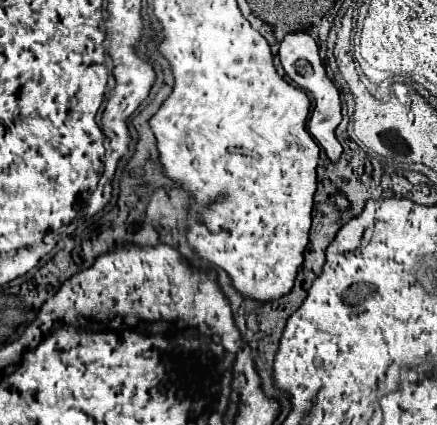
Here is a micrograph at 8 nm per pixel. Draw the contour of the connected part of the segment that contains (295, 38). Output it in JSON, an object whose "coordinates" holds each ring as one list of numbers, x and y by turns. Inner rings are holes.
{"coordinates":[[290,33,282,43,280,43,280,61,286,71,286,75,306,93,312,95,314,99,314,111,308,121,308,131,310,135,318,141,318,145,326,151,330,161,338,161,342,153,342,145,334,135,334,129,340,123,340,91,334,87,334,83,326,77,324,65,318,55,318,45,308,33]]}

